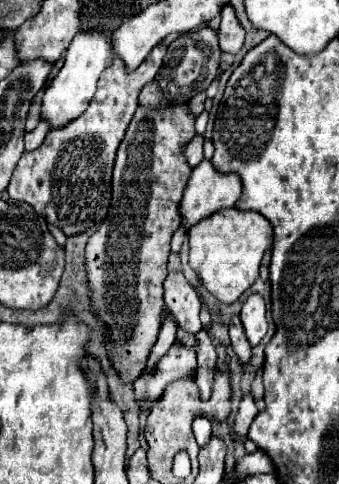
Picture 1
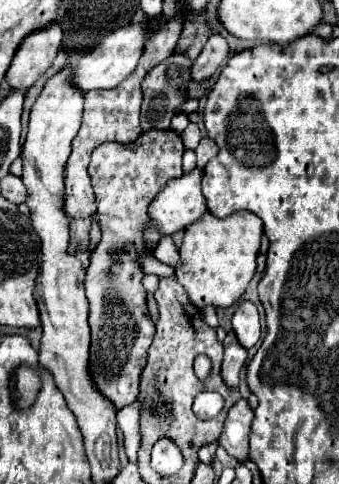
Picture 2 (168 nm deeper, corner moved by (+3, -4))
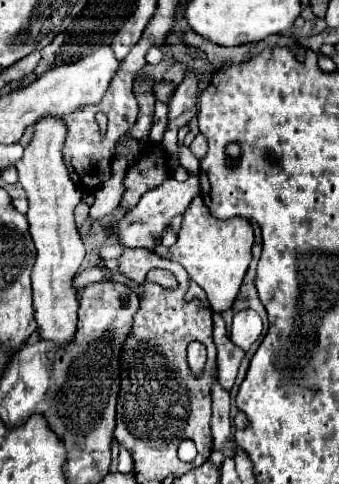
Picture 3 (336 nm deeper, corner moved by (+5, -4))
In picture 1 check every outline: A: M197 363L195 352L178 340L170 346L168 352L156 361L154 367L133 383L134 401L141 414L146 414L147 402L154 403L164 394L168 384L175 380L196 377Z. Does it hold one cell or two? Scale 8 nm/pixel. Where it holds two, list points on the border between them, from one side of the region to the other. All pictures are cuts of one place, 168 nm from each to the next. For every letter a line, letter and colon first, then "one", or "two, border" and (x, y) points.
A: one

